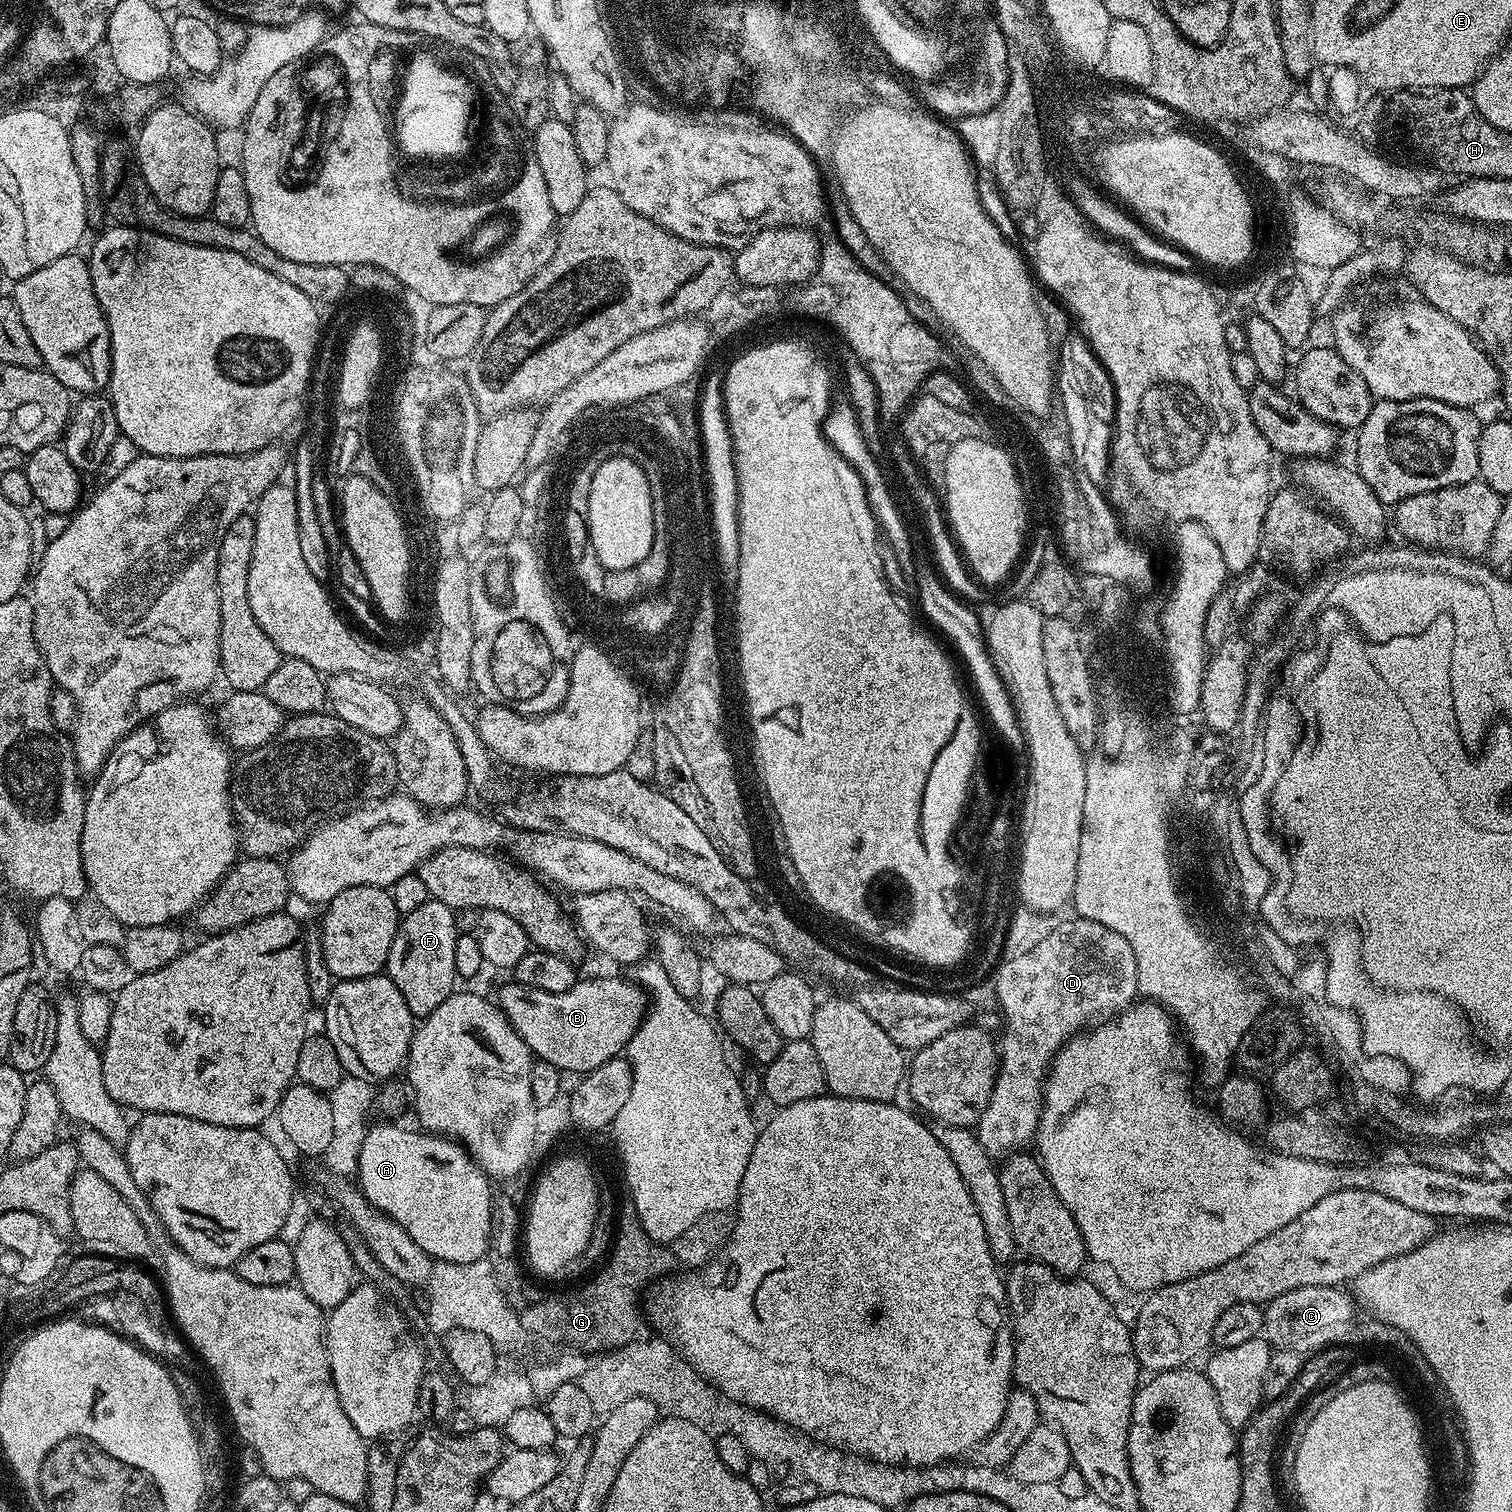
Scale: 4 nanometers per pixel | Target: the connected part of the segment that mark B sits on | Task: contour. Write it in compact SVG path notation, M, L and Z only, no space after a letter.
M614 976L577 979L574 986L562 994L550 994L525 984L509 982L501 986L500 1000L498 999L500 1011L504 1013L510 1026L514 1026L522 1042L526 1042L536 1060L545 1060L553 1069L561 1073L574 1072L577 1076L594 1071L598 1066L619 1057L627 1049L630 1038L644 1020L647 1005L648 996L645 989L635 981L628 982Z

